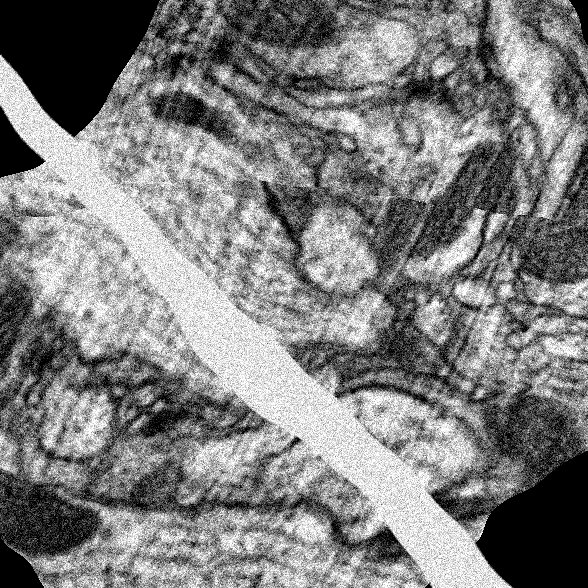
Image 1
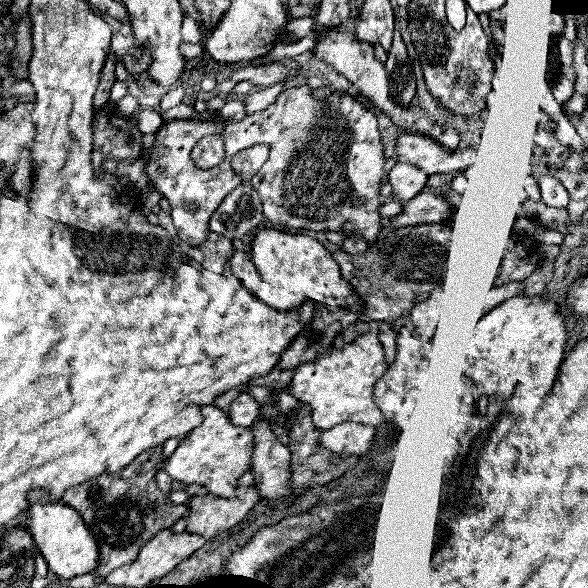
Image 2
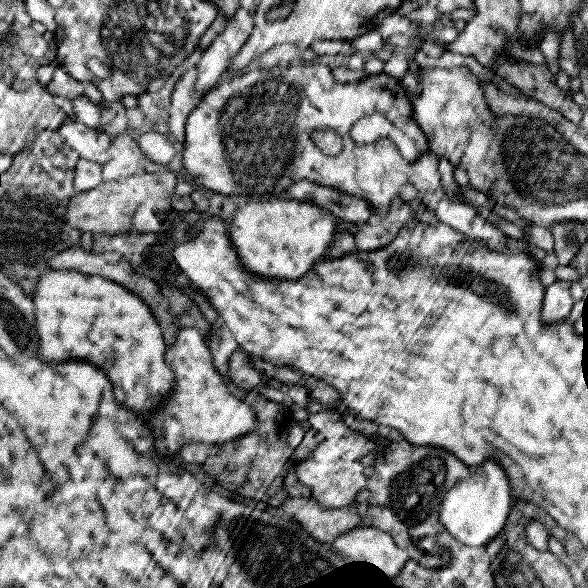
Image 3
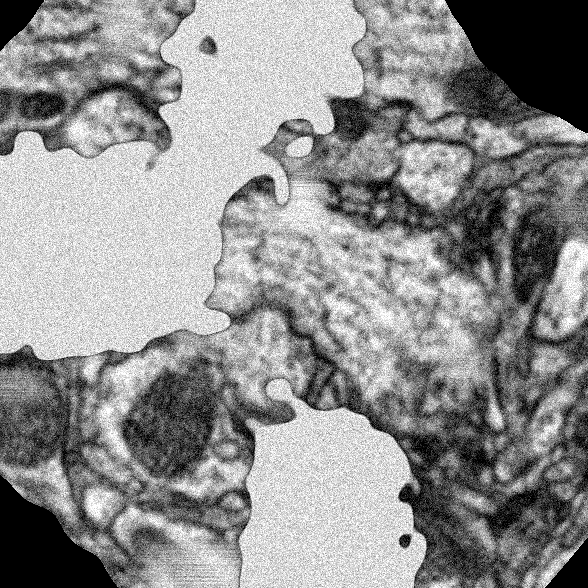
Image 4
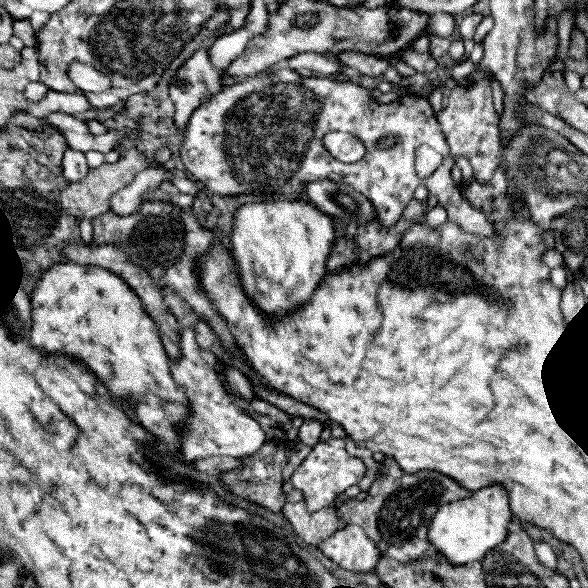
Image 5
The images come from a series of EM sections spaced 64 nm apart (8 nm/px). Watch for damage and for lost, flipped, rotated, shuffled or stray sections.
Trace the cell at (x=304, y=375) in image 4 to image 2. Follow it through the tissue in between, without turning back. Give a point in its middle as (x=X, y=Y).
(x=301, y=274)

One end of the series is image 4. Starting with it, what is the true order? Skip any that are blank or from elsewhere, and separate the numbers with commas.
4, 1, 3, 5, 2

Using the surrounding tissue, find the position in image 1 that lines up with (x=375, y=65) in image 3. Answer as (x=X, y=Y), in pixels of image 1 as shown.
(x=451, y=81)

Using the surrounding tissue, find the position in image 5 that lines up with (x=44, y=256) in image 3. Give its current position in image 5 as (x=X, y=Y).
(x=45, y=241)

